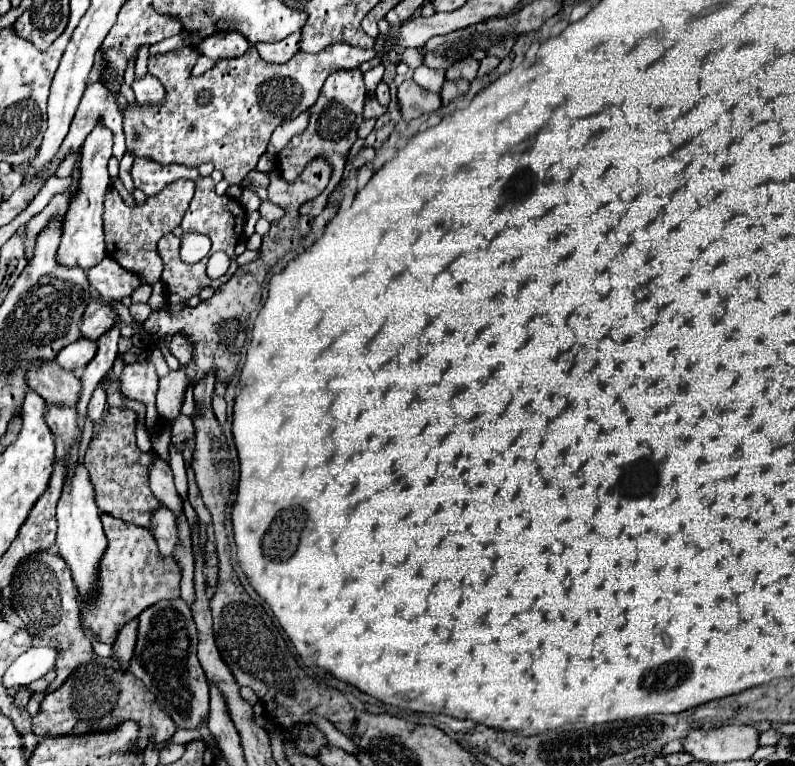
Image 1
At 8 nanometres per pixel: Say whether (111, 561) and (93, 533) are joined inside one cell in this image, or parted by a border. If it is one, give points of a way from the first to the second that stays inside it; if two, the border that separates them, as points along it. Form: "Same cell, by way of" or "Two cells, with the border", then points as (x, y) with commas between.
Two cells, with the border (81, 603), (87, 602), (95, 596), (96, 586), (98, 585), (99, 561), (105, 549), (107, 549), (107, 538), (103, 531), (100, 514)

